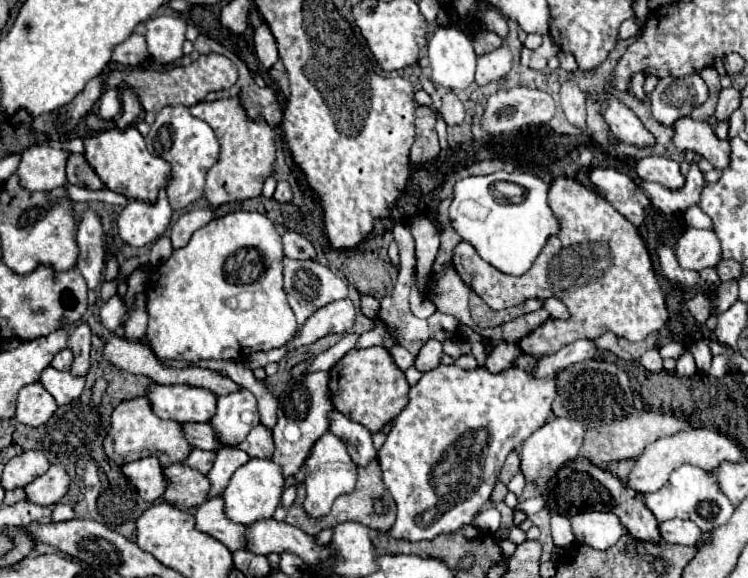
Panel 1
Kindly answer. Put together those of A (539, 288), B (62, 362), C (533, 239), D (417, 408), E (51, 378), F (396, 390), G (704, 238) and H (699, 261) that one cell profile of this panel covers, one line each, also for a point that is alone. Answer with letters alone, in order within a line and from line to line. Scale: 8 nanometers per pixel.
A
B
C
D
E
F
G H

